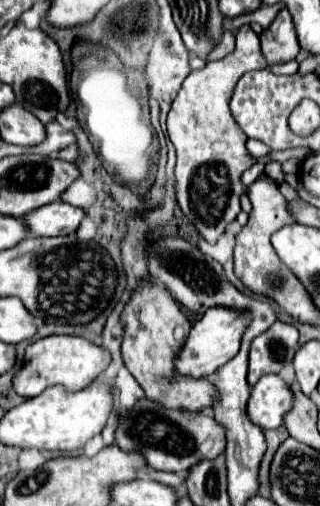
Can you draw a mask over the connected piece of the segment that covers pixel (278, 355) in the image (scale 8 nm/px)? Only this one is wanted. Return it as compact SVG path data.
M275 321L265 333L253 339L251 351L249 351L249 375L247 381L253 387L263 375L267 373L279 373L281 367L291 359L285 349L281 349L281 341L295 341L297 351L297 339L299 331L283 321Z

